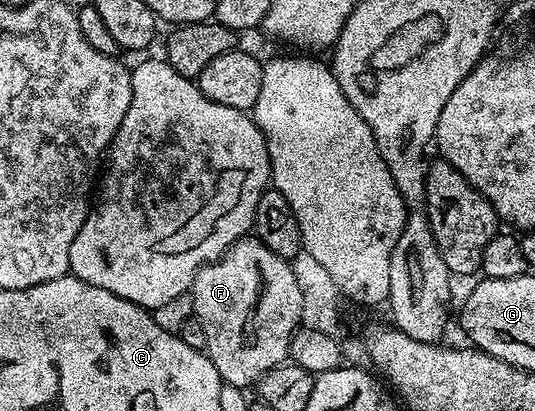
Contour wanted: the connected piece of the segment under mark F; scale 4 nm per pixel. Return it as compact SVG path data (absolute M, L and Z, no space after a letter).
M256 236L240 238L222 258L202 266L193 276L191 293L193 317L203 324L203 336L207 336L204 351L211 364L215 364L224 385L252 387L271 368L282 365L290 357L293 333L301 326L301 313L305 309L303 292L295 280L290 259L275 256Z

